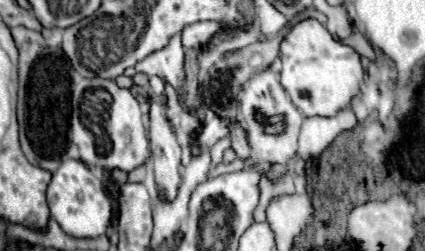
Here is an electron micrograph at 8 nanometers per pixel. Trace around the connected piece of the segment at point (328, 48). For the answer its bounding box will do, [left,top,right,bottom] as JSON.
[280,19,362,117]

